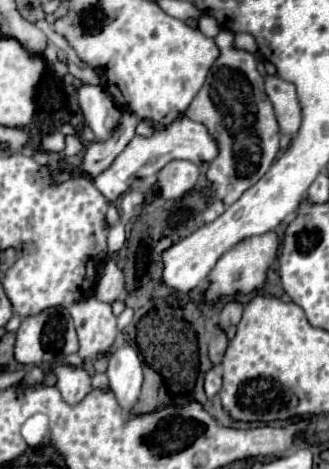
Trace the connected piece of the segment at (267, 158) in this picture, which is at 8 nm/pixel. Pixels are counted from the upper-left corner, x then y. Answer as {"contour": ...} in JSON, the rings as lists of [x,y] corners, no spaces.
{"contour":[[[222,29],[216,35],[216,45],[220,47],[220,57],[212,65],[204,87],[186,109],[186,117],[204,123],[214,137],[218,137],[220,155],[212,161],[208,169],[208,179],[216,183],[214,195],[232,205],[248,187],[252,187],[276,161],[280,153],[278,123],[272,105],[264,93],[264,79],[256,69],[256,59],[252,53],[234,49],[234,33]]]}

